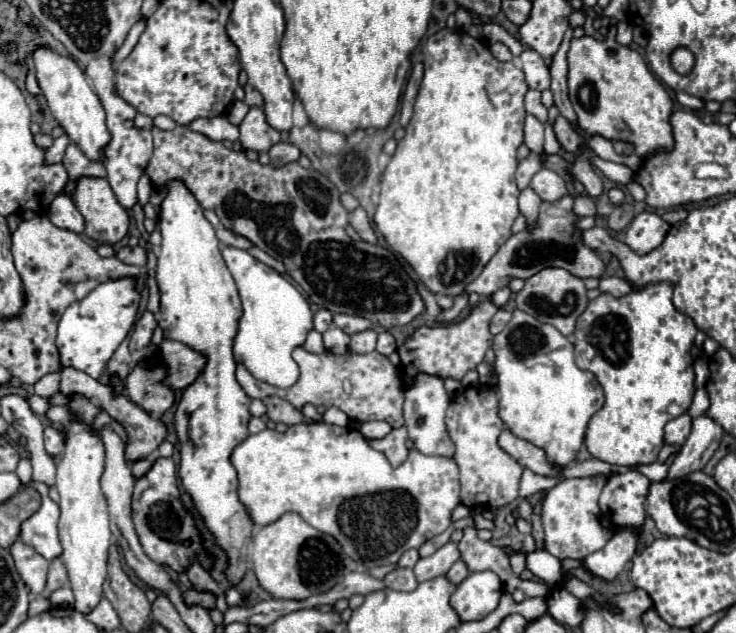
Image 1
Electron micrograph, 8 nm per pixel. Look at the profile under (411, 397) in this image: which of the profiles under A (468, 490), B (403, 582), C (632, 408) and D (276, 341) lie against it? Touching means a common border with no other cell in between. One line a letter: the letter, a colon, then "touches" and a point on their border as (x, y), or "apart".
A: touches (446, 428)
B: apart
C: apart
D: apart

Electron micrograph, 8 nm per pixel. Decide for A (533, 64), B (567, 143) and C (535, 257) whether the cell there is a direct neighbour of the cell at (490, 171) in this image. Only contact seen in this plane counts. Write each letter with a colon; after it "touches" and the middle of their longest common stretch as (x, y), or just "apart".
A: touches (524, 76)
B: apart
C: touches (487, 263)

